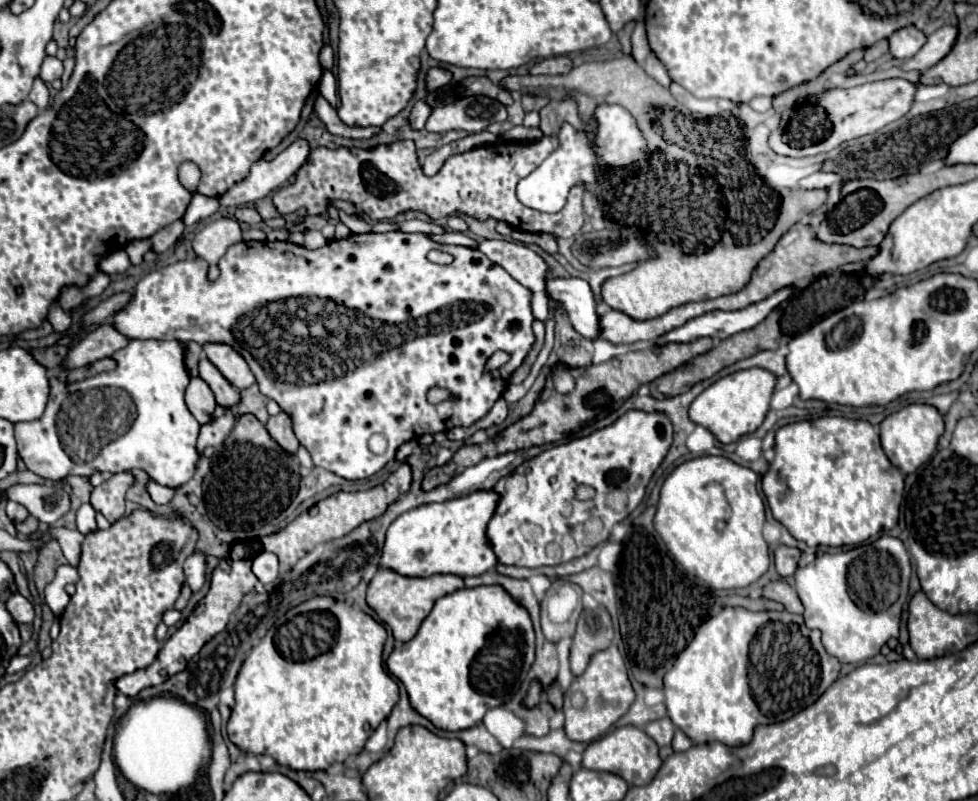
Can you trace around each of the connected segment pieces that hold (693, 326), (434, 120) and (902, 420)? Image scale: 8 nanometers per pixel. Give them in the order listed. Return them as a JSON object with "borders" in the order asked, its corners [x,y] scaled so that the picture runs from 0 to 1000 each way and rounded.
{"borders":[[[[801,358],[801,361],[792,363],[790,368],[786,368],[784,373],[780,373],[776,378],[770,378],[762,386],[721,391],[717,396],[711,396],[711,398],[702,401],[698,408],[692,408],[692,411],[684,413],[682,418],[674,421],[672,428],[682,428],[682,426],[704,428],[704,426],[711,426],[715,421],[743,423],[752,416],[764,413],[764,411],[772,408],[774,403],[778,403],[797,378],[807,373],[811,368],[811,363],[813,363],[813,358]]],[[[494,119],[473,121],[459,131],[445,134],[441,141],[441,149],[437,149],[435,154],[435,161],[443,166],[455,166],[463,161],[488,166],[488,164],[494,164],[494,151],[504,154],[510,139],[514,139],[510,129]]],[[[927,506],[911,518],[907,518],[899,528],[899,541],[901,541],[901,556],[905,561],[905,568],[909,576],[919,583],[925,593],[934,591],[938,583],[942,583],[946,576],[952,573],[952,568],[958,561],[958,551],[964,543],[964,521],[954,506]]]]}

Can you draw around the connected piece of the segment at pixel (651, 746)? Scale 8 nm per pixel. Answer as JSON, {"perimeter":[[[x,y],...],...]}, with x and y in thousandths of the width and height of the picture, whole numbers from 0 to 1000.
{"perimeter":[[[639,905],[633,910],[627,910],[625,915],[621,915],[619,920],[606,925],[598,940],[596,940],[596,950],[594,955],[598,960],[606,960],[606,963],[623,963],[629,965],[633,970],[637,970],[643,980],[657,980],[664,978],[670,970],[670,963],[674,963],[676,958],[676,945],[674,945],[674,933],[672,928],[655,910],[649,905]]]}

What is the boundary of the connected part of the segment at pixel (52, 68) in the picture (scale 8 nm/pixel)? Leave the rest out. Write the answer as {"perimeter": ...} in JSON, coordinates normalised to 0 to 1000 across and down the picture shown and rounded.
{"perimeter":[[[46,71],[44,81],[42,81],[42,91],[40,96],[46,104],[52,104],[54,99],[60,99],[64,94],[64,79],[58,71]]]}

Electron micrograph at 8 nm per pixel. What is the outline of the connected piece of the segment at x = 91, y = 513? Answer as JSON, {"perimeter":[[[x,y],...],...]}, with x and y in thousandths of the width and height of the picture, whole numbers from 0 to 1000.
{"perimeter":[[[91,628],[83,630],[83,635],[79,638],[79,660],[85,668],[89,668],[89,665],[93,665],[93,663],[99,660],[97,658],[97,635]]]}

